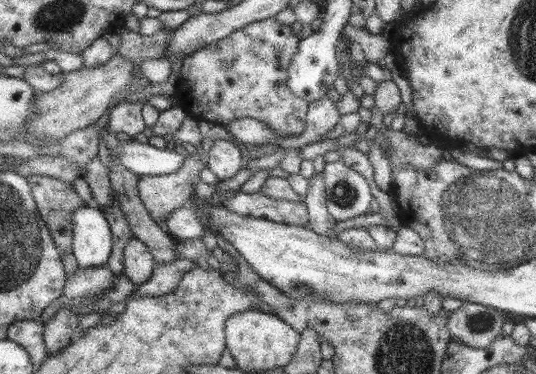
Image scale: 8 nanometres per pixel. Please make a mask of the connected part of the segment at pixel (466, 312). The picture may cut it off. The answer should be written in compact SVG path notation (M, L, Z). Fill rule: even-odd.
M463 301L449 316L451 339L472 349L486 349L492 339L501 333L504 316L503 312L493 307Z

